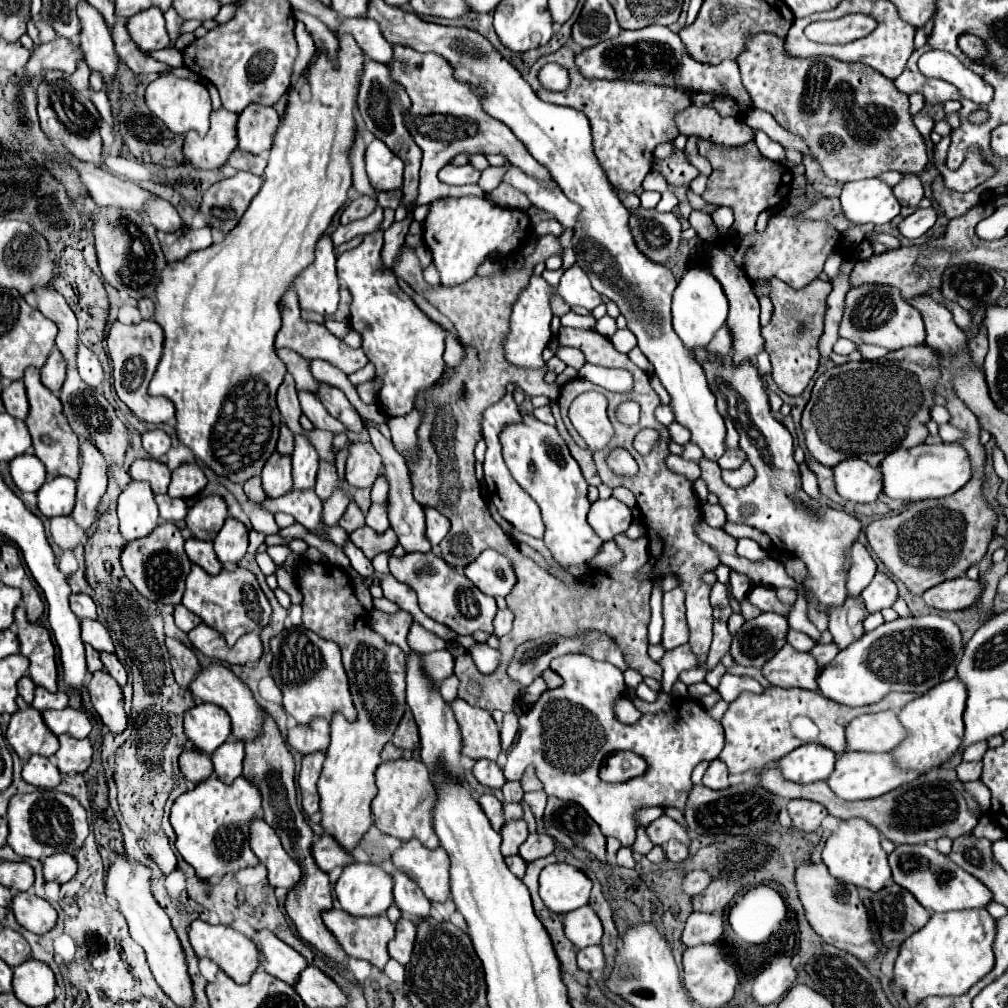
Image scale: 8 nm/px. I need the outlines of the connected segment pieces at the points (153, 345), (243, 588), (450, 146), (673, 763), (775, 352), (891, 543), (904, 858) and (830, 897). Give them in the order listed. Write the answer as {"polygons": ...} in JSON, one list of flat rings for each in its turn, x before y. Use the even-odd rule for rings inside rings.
{"polygons":[[[142,320,140,324,120,324,114,322,110,332,108,332,108,356,112,360,112,376,114,376,114,388,118,398,144,422,150,424,164,424,170,418,174,418,174,404,168,402,162,396,152,398,148,394,148,382,152,380,156,366,162,356,162,342,164,342,164,332,154,320]],[[194,564,186,578,186,592,182,604,196,616,200,616,206,626,218,630,226,638,228,646,234,646,236,640,248,632,260,632,270,622,272,614,272,608,256,576,244,568,222,570,218,576,210,576,208,572,202,572,202,568]],[[394,46,394,56,388,62,390,76,396,84,400,84,406,94,410,96,410,110,404,114,406,128,418,148,422,150,422,168,420,168,420,188,418,188,418,200,416,204,426,204,438,198,461,197,465,195,484,196,484,192,492,192,504,178,506,166,488,166,478,184,452,186,442,184,438,178,438,170,448,164,450,158,456,154,468,152,468,154,494,154,500,152,508,158,512,166,522,168,526,174,546,180,550,178,546,166,542,166,532,154,526,150,526,146,512,134,512,130,488,116,482,110,480,96,466,84,452,78,452,68,446,64,446,60,438,54,420,54,412,48],[482,188,482,189,481,189],[484,190,484,192,482,191]],[[566,654,552,660,550,668,564,680,560,688,546,690,540,700,520,716,518,738,506,752,506,780,520,780,526,766,536,766,536,774,548,796,582,804,588,816,600,826,604,836,614,836,622,846,632,846,636,838,636,812,650,806,684,808,692,790,690,774,696,764,714,760,724,746,724,730,700,700,682,698,660,714,643,715,637,726,626,726,614,716,614,700,622,694,622,670,610,662,594,660,586,654],[618,750,634,750,648,762,648,770,624,784,606,784,598,778,602,760]],[[772,278,770,284,772,284,770,300,774,304,774,312,770,324,762,328,762,336,766,340,766,352,772,362,772,378,784,394,800,396,818,368,818,360,820,360,818,340,824,332,826,298,832,286,830,282,824,282,820,278,812,280,802,290,794,290,778,278]],[[948,398,946,408,952,414,950,424,964,432,964,438,960,438,956,444,960,444,968,452,972,464,972,478,964,488,960,488,952,496,946,496,944,500,924,500,910,504,902,514,884,516,866,528,868,542,876,556,882,560,882,564,894,578,906,584,912,594,924,594,927,589,945,580,964,576,966,570,972,564,980,562,982,554,986,554,998,522,996,512,982,496,986,452,978,440,980,424,960,398]],[[902,844,888,856,892,878,898,886,906,888,914,894,914,898,932,914,950,912,950,910,966,910,966,908,986,908,992,902,992,892,972,874,958,868,948,856,940,854,926,844]],[[802,862,796,866,796,888,810,926,814,928,816,934,824,938,824,942,854,954,862,962,870,962,878,956,878,946,872,942,868,912,862,900,858,898,858,890,854,884,846,884,834,878,824,862,820,864]]]}

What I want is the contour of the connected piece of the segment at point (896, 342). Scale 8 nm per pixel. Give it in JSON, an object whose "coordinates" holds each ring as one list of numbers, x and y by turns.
{"coordinates":[[870,284,848,290,846,310,840,322,840,336,852,340,854,344,876,344,886,350,900,350,924,344,926,332,918,310,912,308,896,288]]}

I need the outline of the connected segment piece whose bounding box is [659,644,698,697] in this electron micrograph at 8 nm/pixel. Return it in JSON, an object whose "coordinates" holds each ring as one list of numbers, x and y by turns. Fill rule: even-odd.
{"coordinates":[[684,644,684,646,676,648,676,650,668,650,664,655,659,662,663,668,662,691,672,697,672,687,678,680,678,674,682,670,698,666,698,658,694,656,694,652,690,650,688,644]]}

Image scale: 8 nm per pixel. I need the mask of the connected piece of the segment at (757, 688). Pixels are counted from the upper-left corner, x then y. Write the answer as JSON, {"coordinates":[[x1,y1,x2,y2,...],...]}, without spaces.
{"coordinates":[[726,674,718,686,718,692,726,702,732,702,740,692,746,692,746,690,754,694,762,694,764,686,750,676,734,676,734,674]]}

